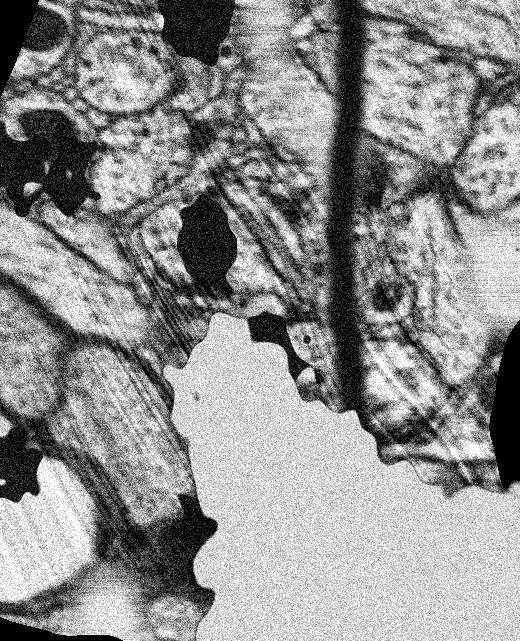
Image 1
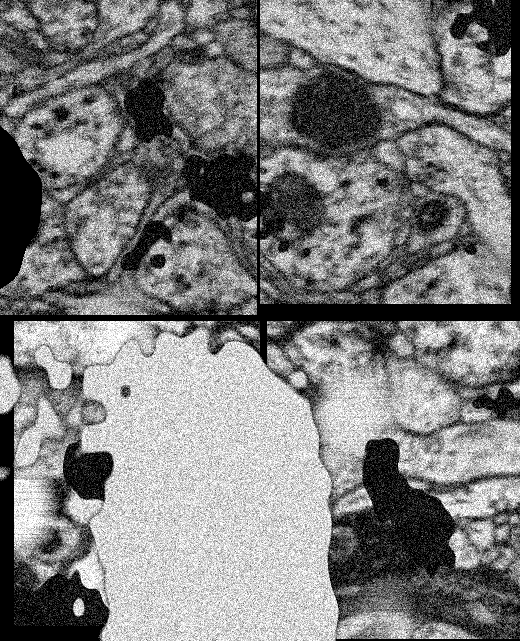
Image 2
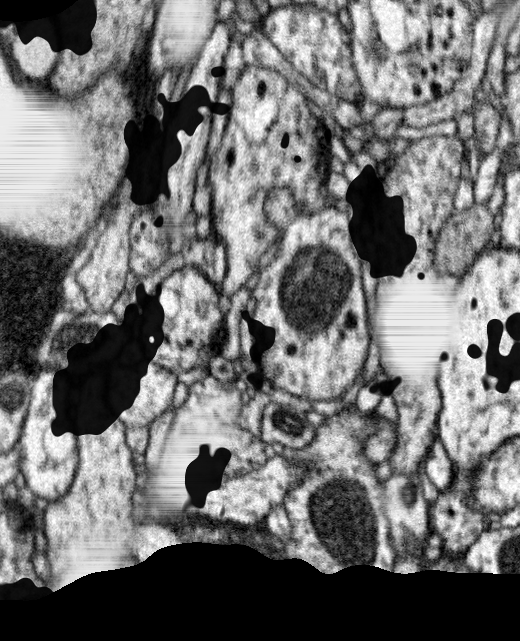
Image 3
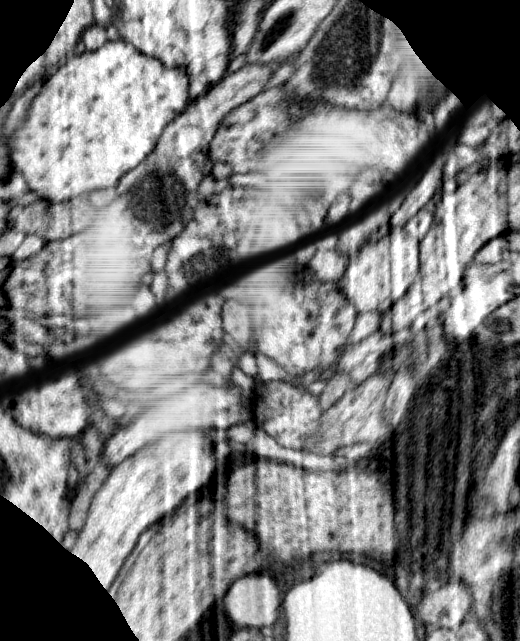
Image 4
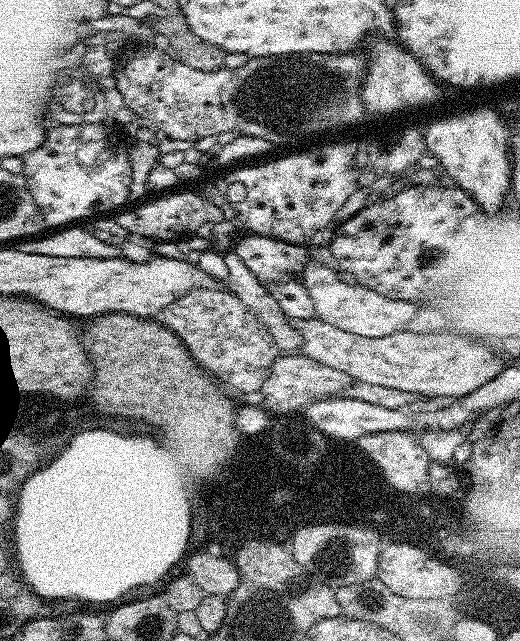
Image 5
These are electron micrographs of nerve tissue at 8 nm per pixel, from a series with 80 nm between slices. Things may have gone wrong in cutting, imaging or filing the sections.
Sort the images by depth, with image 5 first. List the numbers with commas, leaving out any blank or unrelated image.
5, 1, 2, 4, 3

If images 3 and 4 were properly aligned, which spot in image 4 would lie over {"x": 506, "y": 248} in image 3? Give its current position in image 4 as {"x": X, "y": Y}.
{"x": 32, "y": 180}

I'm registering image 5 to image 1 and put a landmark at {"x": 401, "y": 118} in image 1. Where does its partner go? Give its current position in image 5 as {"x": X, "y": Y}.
{"x": 328, "y": 29}

